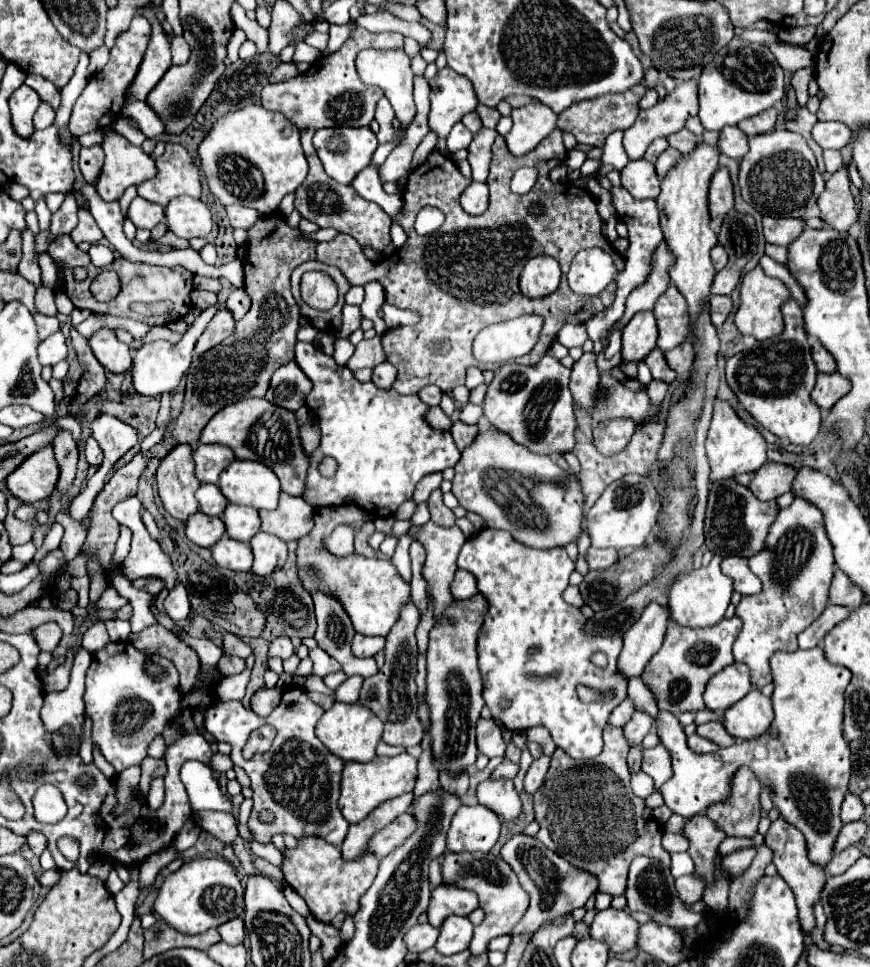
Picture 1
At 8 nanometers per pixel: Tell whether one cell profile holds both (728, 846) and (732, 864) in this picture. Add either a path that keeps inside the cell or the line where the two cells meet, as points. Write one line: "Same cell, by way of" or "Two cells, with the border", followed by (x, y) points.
Two cells, with the border (723, 856), (733, 854), (738, 850), (755, 847)

